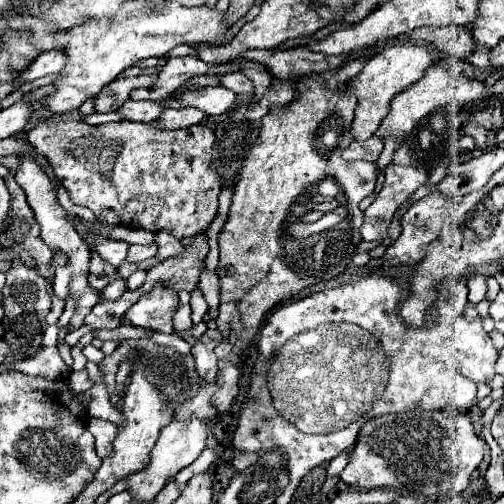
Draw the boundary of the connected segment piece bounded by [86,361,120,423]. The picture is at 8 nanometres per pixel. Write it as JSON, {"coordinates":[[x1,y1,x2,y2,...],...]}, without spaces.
{"coordinates":[[88,361,86,371,92,381,92,387,86,391,86,413,90,417,102,417,112,423,120,423,120,413,110,403,110,395,106,391,106,383,104,383,98,363]]}

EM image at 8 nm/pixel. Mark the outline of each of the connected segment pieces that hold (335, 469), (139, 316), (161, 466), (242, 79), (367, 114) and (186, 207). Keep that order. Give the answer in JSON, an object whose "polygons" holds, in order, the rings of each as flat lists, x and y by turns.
{"polygons":[[[344,451,344,453,340,453,338,457,334,457,330,463,328,463,328,477,334,477,334,475,340,475,340,471,346,467,346,463,348,463,348,451]],[[154,287,152,295,144,295,138,303,134,303,124,319,132,325,146,325,146,329,154,329,160,333,174,333,172,317,176,307,180,305,178,295,164,287]],[[190,415,188,421,180,421,180,419,170,421,160,431,160,437,150,453,150,463,142,471,128,477,128,491,134,493,138,499,146,499,146,501,154,499,172,473,178,473,180,469,188,467,202,453,208,435,210,435,210,425,206,421,200,421,196,415]],[[228,73,228,75,222,75,222,81,220,81,224,87,236,91,236,93,248,93,248,87,252,87,252,81,244,75,244,73]],[[398,43,398,45,388,45,382,51,378,51,350,83,350,89,358,97,356,117,352,123,354,139,364,141,364,139,372,137,378,129,378,123,390,111,392,97,396,93,404,91,408,85,416,83,434,61,436,61,434,49,426,43]],[[42,121,26,131,26,139,46,157,62,181,74,205,88,207,102,221,126,225,144,231,168,231,176,239,194,237,204,231,218,207,222,179,214,167,214,133,206,125,190,125,186,129,156,131,146,123,120,121,104,125,88,125,84,121]]]}

